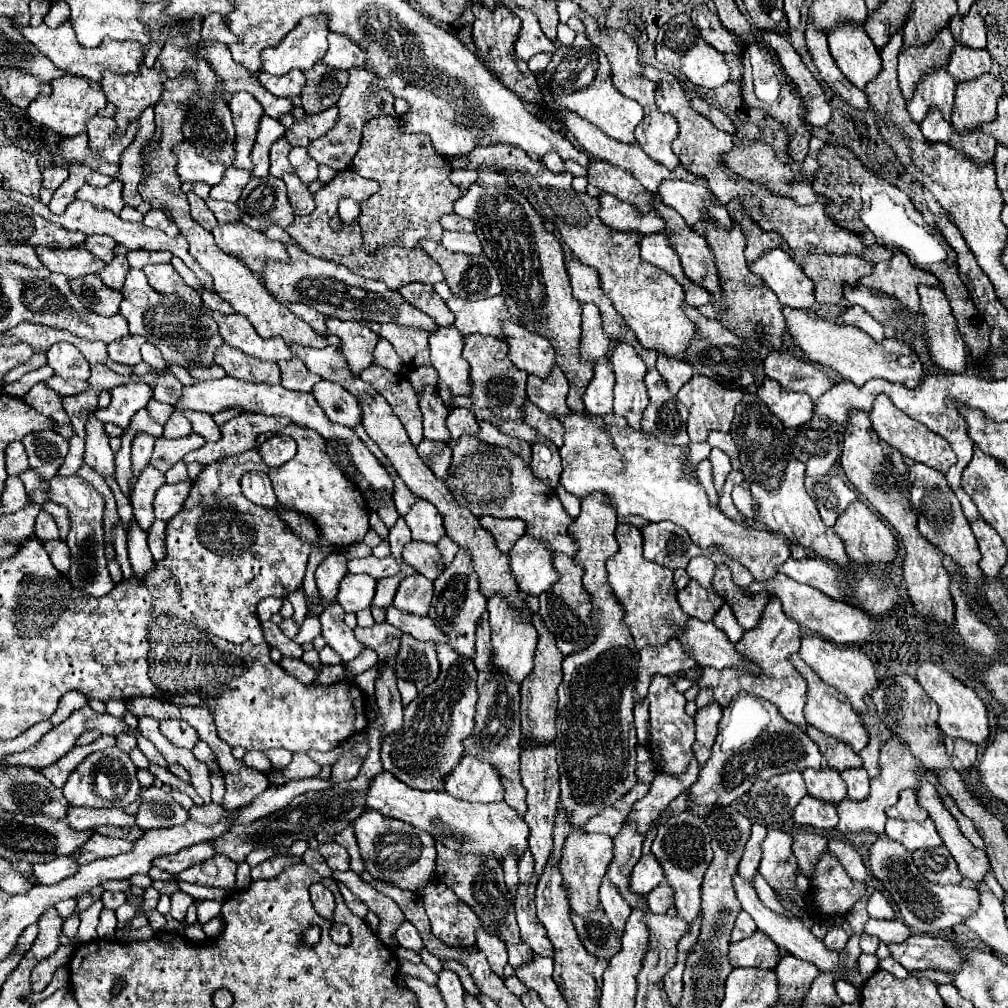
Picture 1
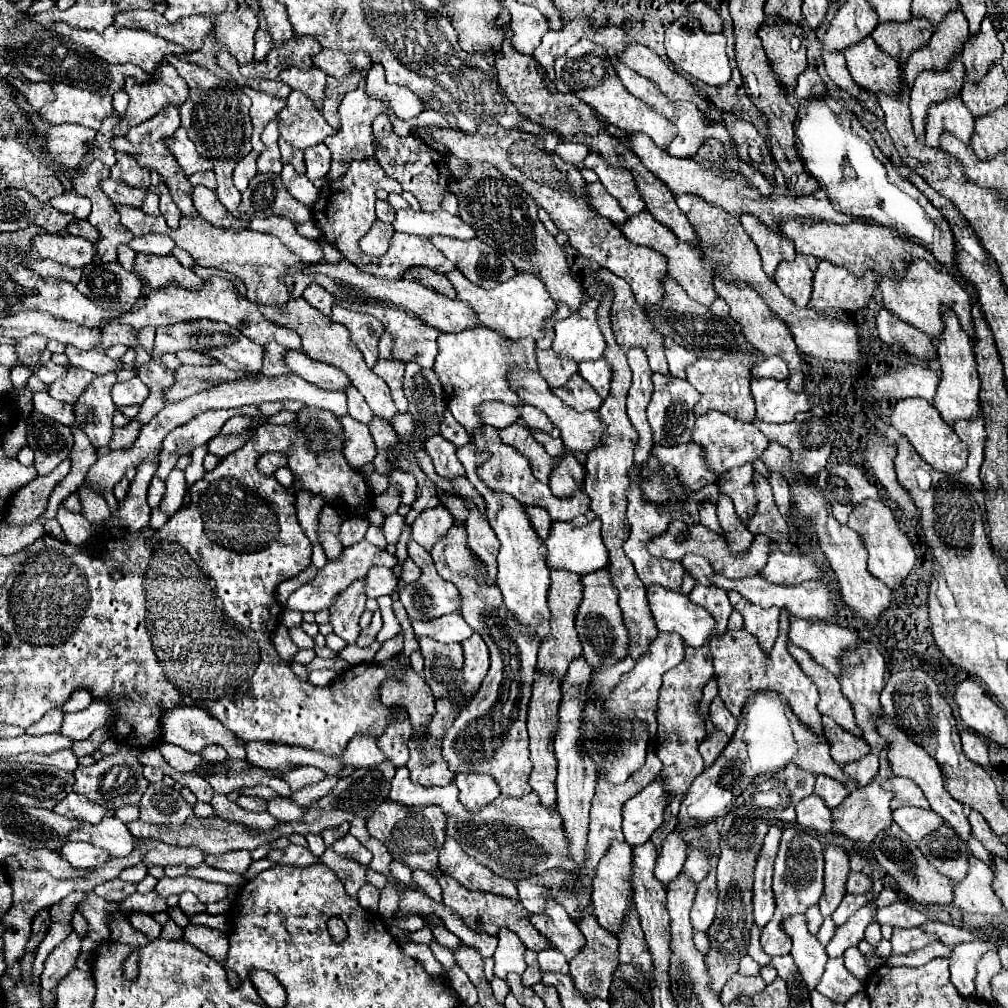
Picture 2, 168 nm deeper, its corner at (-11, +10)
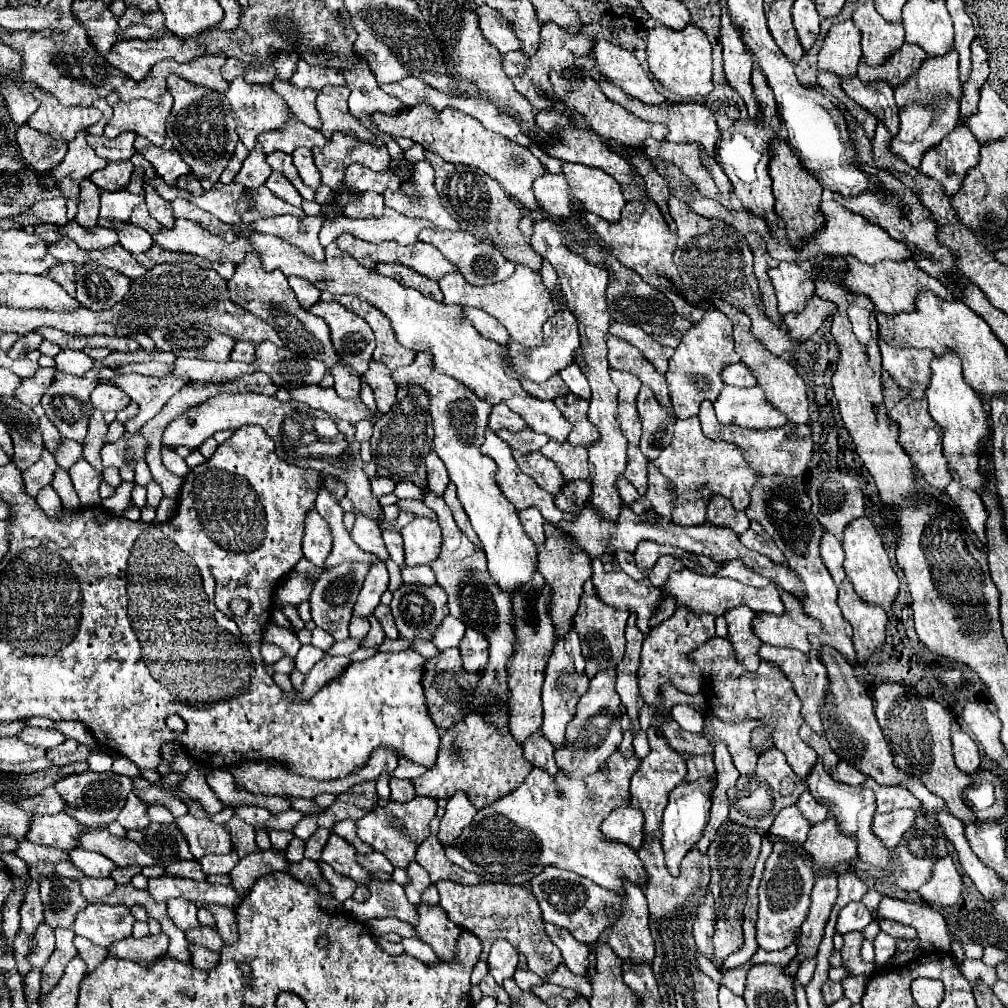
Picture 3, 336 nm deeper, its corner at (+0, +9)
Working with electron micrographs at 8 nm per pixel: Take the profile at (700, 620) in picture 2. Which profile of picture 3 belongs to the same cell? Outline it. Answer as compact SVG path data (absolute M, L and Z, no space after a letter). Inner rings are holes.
M600 558L592 560L592 584L602 602L632 610L638 620L638 628L648 634L652 630L650 620L662 608L662 590L652 586L650 580L632 580L624 572L604 572Z

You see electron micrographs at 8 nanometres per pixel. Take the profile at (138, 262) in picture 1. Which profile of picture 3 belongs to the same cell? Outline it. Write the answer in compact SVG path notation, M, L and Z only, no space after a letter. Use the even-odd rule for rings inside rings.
M100 220L100 224L104 228L110 228L110 230L116 230L118 236L120 236L120 244L126 246L130 250L130 254L140 254L140 252L146 252L150 250L150 246L154 244L150 234L144 230L144 228L138 228L130 222L110 222L110 220Z

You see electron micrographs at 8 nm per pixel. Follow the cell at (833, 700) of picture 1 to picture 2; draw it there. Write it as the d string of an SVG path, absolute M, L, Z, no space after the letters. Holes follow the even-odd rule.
M789 645L789 653L795 657L795 661L799 663L799 667L803 669L803 673L807 677L811 677L811 681L815 681L819 697L821 697L821 701L819 701L821 715L831 717L839 727L843 727L849 733L855 733L859 737L861 729L855 725L853 707L843 697L837 677L833 673L827 673L827 669L823 669L805 649Z

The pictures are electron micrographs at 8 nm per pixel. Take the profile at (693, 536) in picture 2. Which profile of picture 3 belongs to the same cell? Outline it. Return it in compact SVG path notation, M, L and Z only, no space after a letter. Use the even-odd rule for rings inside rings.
M640 542L640 546L634 552L634 560L636 560L640 570L650 570L656 564L656 560L664 554L672 554L676 558L688 558L696 564L698 572L704 572L704 568L700 566L700 562L694 554L688 554L686 550L680 550L680 548L674 548L674 546L662 546L662 544L656 544L656 542Z

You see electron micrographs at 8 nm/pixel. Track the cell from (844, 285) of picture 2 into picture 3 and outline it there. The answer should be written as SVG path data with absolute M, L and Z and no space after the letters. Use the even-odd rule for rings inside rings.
M810 296L806 302L806 308L802 312L792 312L784 316L784 322L790 330L790 334L794 334L794 338L798 338L800 342L808 340L820 326L822 322L836 312L836 304L822 300L820 296Z

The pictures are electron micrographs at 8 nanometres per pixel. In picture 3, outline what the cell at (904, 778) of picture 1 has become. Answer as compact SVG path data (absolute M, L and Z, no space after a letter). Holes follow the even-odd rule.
M832 816L812 826L802 848L822 870L832 870L838 862L856 858L856 838L844 834Z

